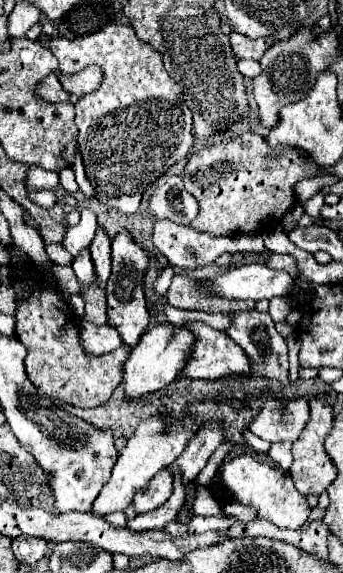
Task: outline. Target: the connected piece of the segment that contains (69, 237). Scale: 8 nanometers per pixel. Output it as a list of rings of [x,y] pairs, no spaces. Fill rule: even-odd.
[[[82,208],[80,210],[82,214],[82,220],[80,224],[76,226],[70,226],[68,232],[66,232],[66,238],[64,238],[64,248],[76,258],[84,248],[88,248],[94,240],[94,234],[96,234],[96,216],[92,210],[88,208]]]

